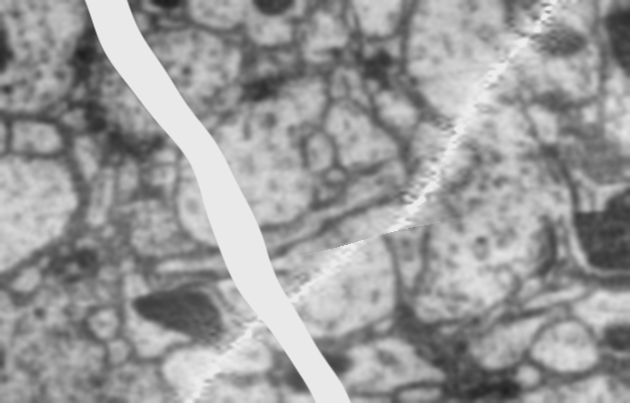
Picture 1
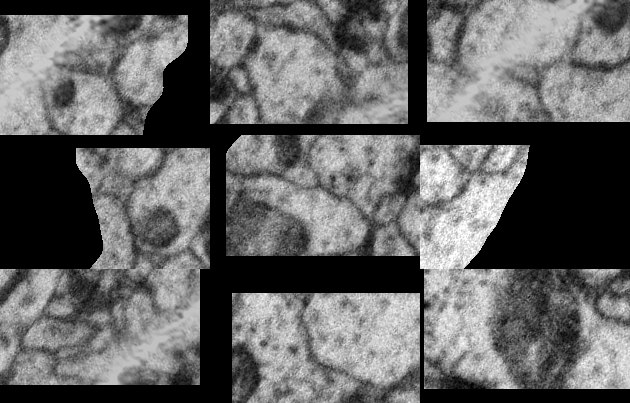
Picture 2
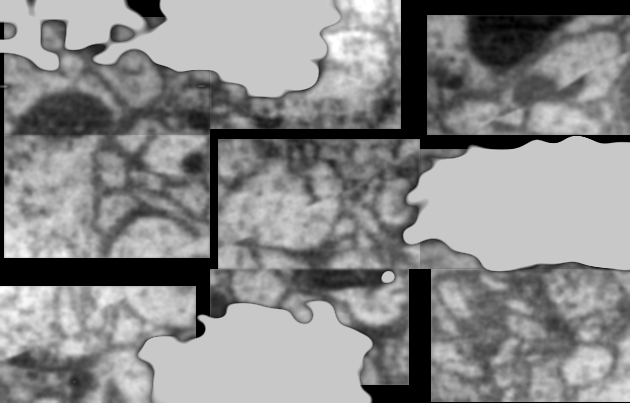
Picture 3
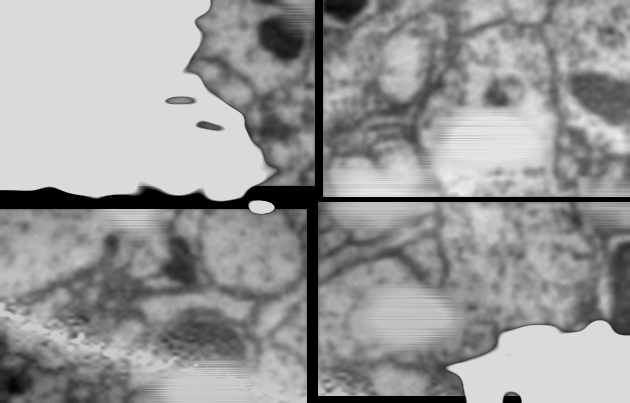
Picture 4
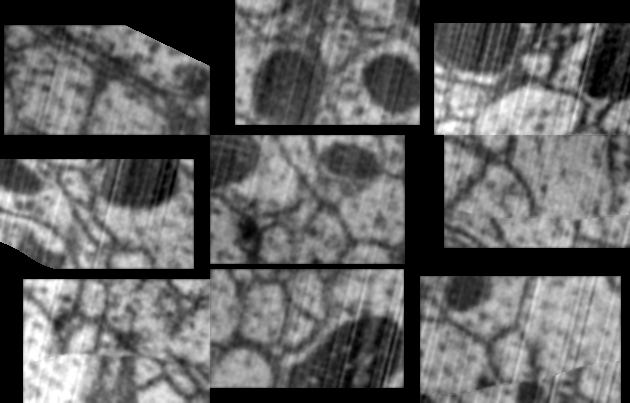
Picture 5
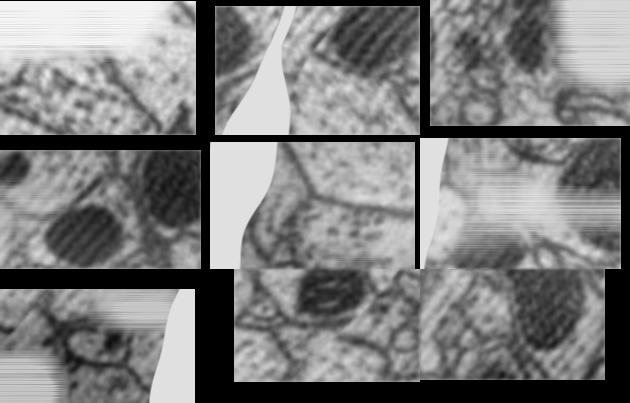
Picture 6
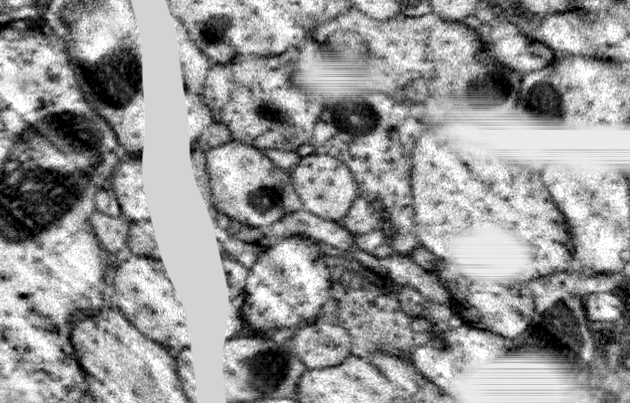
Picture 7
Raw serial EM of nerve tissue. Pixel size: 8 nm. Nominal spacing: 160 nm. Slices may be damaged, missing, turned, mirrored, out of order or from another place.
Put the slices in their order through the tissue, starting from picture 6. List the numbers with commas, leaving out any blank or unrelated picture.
6, 5, 7, 2, 3, 4, 1

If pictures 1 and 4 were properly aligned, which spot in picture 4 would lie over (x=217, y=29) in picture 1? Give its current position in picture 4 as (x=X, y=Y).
(x=227, y=61)

